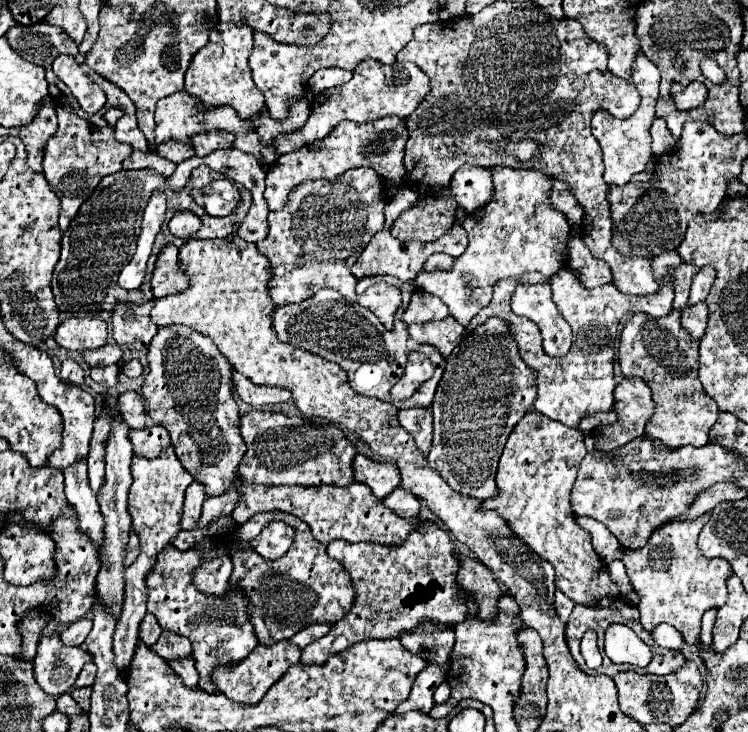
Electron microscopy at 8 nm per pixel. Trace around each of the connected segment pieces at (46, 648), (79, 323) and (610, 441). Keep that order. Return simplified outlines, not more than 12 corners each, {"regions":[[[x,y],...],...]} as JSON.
{"regions":[[[40,640],[36,682],[50,696],[74,686],[90,652]],[[66,318],[54,340],[66,350],[106,344],[102,318]],[[624,378],[614,390],[618,420],[592,432],[596,450],[644,434],[656,408],[650,386]]]}

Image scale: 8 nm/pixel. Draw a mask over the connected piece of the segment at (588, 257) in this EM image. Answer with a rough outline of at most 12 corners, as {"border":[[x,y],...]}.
{"border":[[578,228],[566,244],[568,270],[582,286],[612,282],[606,262],[586,248]]}

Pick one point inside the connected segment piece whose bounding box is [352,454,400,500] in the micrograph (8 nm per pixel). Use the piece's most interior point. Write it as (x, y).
(382, 478)

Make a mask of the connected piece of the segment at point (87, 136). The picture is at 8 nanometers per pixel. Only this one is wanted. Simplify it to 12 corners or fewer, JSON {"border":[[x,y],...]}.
{"border":[[70,106],[44,150],[66,232],[98,182],[132,148]]}

